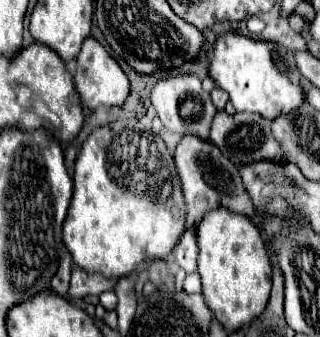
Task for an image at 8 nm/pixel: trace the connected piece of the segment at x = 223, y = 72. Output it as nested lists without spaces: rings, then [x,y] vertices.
[[[223,31],[217,35],[215,43],[209,47],[209,77],[221,87],[235,111],[257,113],[265,119],[275,119],[279,113],[295,111],[303,103],[303,91],[299,87],[299,71],[297,67],[283,57],[283,69],[279,67],[281,53],[275,43],[251,39],[239,31]]]

